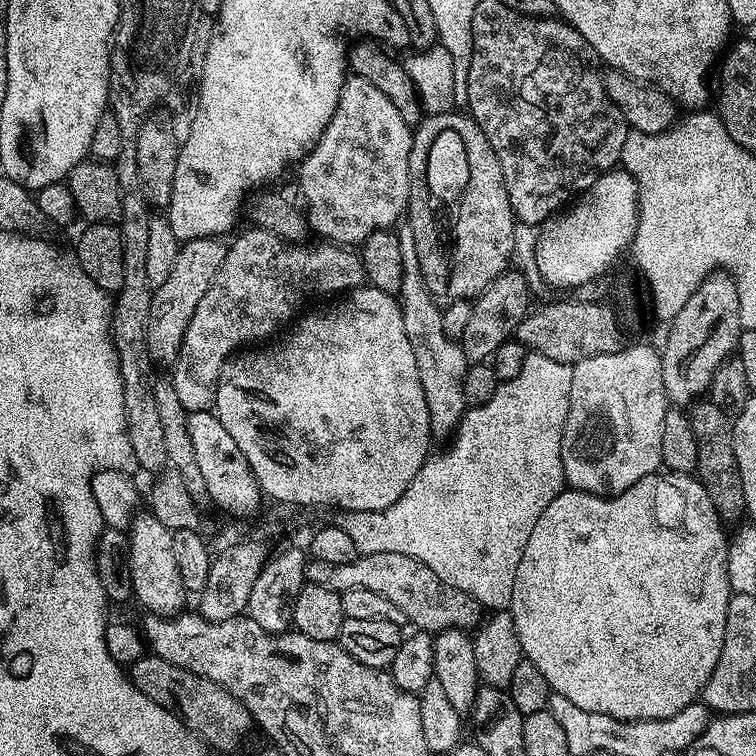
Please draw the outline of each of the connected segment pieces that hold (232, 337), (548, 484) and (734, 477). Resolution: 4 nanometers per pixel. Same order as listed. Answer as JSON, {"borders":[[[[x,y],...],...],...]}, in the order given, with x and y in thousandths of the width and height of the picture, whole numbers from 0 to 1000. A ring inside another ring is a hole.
{"borders":[[[[333,299],[329,303],[329,307],[320,308],[308,323],[300,324],[299,341],[278,384],[272,384],[267,399],[262,399],[262,410],[257,410],[251,431],[246,431],[235,474],[225,487],[230,516],[250,548],[274,545],[284,536],[286,509],[291,507],[296,483],[313,470],[315,463],[337,456],[333,455],[337,450],[349,450],[353,444],[362,443],[376,427],[380,430],[403,406],[401,402],[406,397],[413,397],[417,392],[448,393],[478,380],[484,370],[481,348],[464,327],[451,325],[443,320],[418,320],[423,323],[388,320],[376,317],[361,307],[353,307],[351,302],[343,299]]],[[[700,466],[696,479],[690,479],[690,491],[680,495],[680,500],[668,503],[653,516],[653,526],[642,534],[631,534],[615,544],[608,554],[608,562],[603,565],[601,583],[603,589],[589,598],[567,602],[561,614],[548,627],[542,643],[537,643],[537,653],[504,677],[458,677],[451,676],[447,692],[463,713],[468,716],[472,731],[492,734],[496,730],[537,733],[542,738],[561,745],[585,767],[598,778],[615,783],[618,788],[626,788],[628,794],[646,807],[672,807],[677,803],[677,787],[680,786],[680,765],[685,759],[685,743],[690,743],[690,728],[696,728],[696,717],[701,717],[701,705],[706,701],[706,690],[717,685],[717,675],[733,664],[733,659],[741,651],[747,649],[746,623],[743,622],[743,574],[749,563],[749,548],[754,542],[754,505],[757,504],[757,483],[733,479],[733,474],[722,474],[710,466]]],[[[927,526],[914,536],[910,557],[918,569],[918,585],[923,585],[923,611],[919,628],[926,642],[939,653],[939,664],[950,675],[952,687],[967,690],[972,683],[984,683],[984,653],[981,651],[981,632],[976,627],[976,611],[971,606],[971,585],[968,583],[970,552],[956,545],[944,532]]]]}

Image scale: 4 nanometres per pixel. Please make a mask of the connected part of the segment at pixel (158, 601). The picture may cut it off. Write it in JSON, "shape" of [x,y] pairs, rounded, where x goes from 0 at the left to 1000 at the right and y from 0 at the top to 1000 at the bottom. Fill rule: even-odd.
{"shape":[[[190,675],[187,683],[176,681],[175,700],[167,704],[167,750],[169,753],[169,763],[175,767],[175,786],[179,798],[185,798],[188,803],[202,815],[237,815],[245,808],[243,799],[251,792],[251,784],[247,775],[243,774],[241,759],[235,754],[235,738],[230,728],[230,717],[228,716],[229,700],[214,696],[214,690],[209,690],[209,685],[202,683],[200,676]]]}

